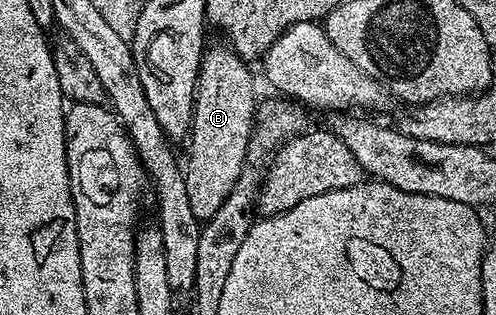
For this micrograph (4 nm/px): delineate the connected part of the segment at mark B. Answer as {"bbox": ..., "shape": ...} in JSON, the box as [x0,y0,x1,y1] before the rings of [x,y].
{"bbox":[184,42,256,221],"shape":[[[220,42],[215,47],[207,46],[202,53],[202,68],[198,70],[198,89],[194,93],[194,122],[190,124],[190,152],[184,155],[184,174],[188,201],[192,204],[192,213],[199,221],[211,217],[228,201],[228,193],[236,185],[242,168],[246,166],[248,141],[254,132],[256,118],[256,98],[254,99],[254,79],[250,76],[247,60],[241,59],[233,47]]]}

